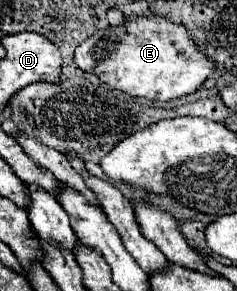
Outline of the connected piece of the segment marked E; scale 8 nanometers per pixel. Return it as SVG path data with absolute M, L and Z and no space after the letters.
M150 16L96 32L76 48L74 62L80 70L96 74L106 86L154 102L170 102L196 92L214 68L182 26Z

